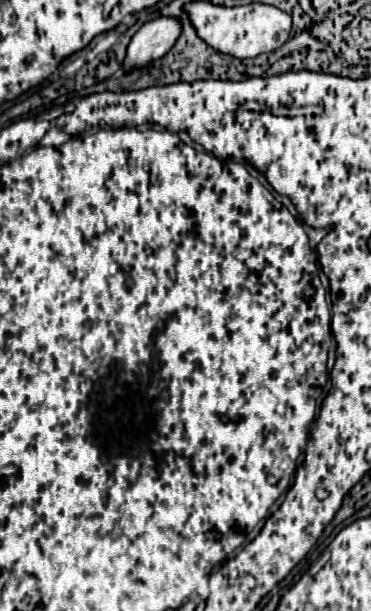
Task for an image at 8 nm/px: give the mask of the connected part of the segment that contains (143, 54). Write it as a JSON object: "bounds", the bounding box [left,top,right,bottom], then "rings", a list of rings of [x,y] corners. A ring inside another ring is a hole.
{"bounds":[123,17,179,73],"rings":[[[159,17],[147,21],[127,45],[123,71],[129,73],[135,69],[143,69],[149,63],[161,59],[175,45],[179,33],[179,21],[175,21],[173,17]]]}

